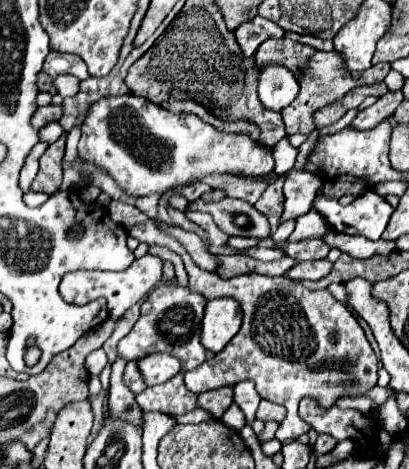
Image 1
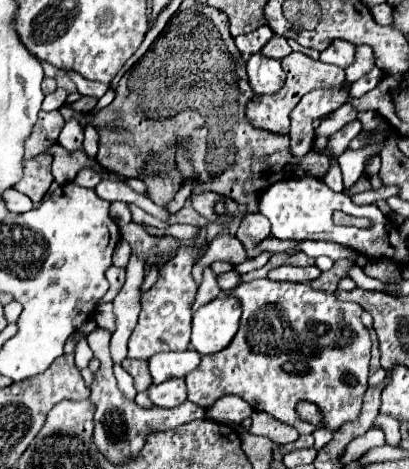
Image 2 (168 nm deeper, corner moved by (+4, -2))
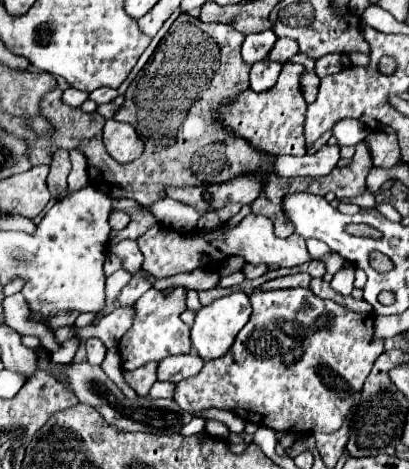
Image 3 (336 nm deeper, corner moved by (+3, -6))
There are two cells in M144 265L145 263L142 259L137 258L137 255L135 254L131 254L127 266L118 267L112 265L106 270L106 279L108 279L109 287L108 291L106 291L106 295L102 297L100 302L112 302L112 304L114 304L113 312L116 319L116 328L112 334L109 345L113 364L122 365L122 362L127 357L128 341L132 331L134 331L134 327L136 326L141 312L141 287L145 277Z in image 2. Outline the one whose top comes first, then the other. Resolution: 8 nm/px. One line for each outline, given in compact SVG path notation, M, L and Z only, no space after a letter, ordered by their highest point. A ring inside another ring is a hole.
M131 254L126 269L126 279L120 292L112 300L116 328L109 350L113 364L122 365L127 357L127 345L141 312L141 287L145 277L145 263Z
M110 266L110 268L106 270L106 279L108 279L109 287L108 291L106 291L106 295L100 300L101 303L112 302L114 297L120 292L126 279L125 267Z

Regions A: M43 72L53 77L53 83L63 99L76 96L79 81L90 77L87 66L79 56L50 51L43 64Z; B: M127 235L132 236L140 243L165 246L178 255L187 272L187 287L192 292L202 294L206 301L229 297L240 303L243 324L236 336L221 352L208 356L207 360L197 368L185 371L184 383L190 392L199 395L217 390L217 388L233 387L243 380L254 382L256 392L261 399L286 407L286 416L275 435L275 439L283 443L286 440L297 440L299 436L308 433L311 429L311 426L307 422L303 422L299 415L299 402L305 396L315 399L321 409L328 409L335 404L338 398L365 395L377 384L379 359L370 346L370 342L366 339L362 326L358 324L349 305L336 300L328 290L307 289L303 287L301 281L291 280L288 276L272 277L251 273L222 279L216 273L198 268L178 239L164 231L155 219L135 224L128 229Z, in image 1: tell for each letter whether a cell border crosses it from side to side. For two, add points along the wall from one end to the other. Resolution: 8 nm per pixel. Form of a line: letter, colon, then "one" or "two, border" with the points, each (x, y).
A: two, border (53, 77), (60, 74), (71, 74), (78, 81)
B: one

